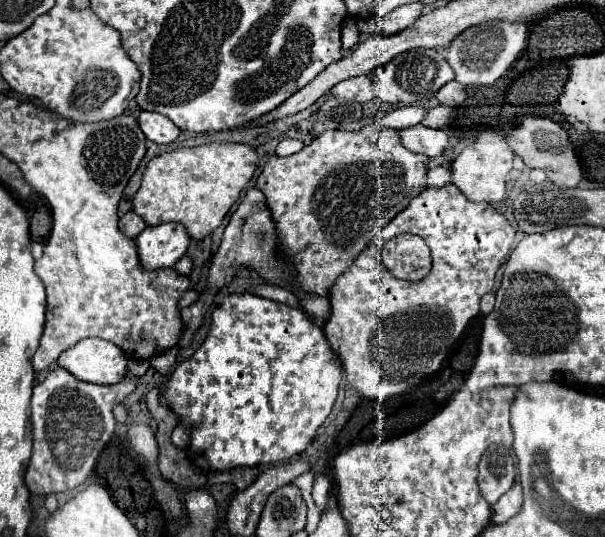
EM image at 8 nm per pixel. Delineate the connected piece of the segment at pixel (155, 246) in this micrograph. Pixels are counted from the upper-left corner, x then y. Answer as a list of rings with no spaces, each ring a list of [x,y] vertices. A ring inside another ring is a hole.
[[[165,223],[145,227],[135,239],[137,255],[145,271],[159,271],[173,267],[189,247],[189,235],[179,223]]]

